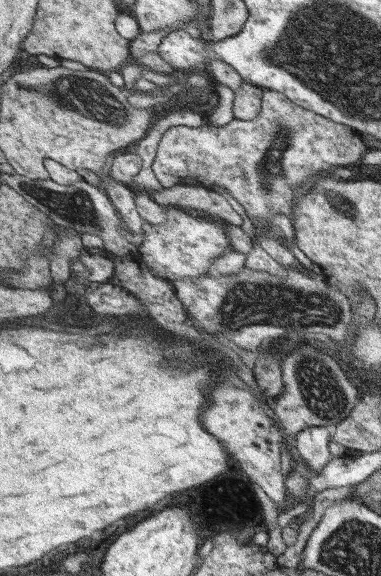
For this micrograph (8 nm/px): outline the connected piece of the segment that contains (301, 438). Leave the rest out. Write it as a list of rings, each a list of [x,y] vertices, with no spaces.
[[[309,427],[301,431],[293,441],[300,456],[316,475],[323,472],[333,457],[330,451],[331,433],[332,431],[327,427]]]

